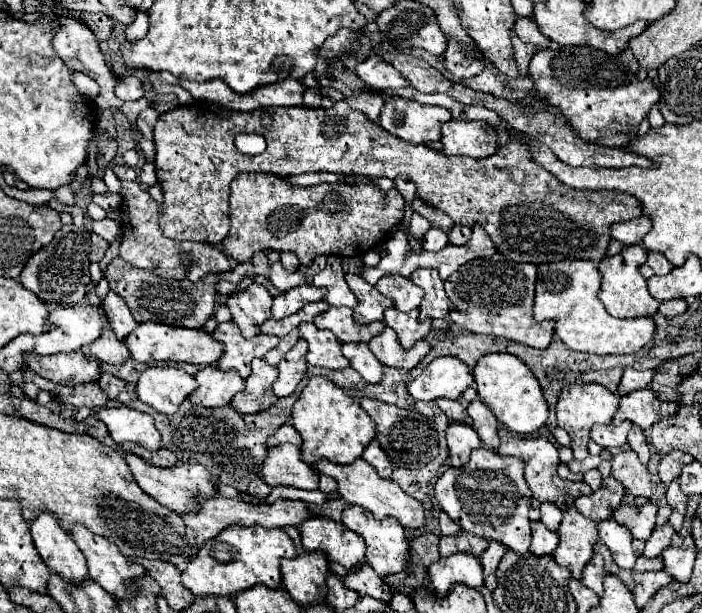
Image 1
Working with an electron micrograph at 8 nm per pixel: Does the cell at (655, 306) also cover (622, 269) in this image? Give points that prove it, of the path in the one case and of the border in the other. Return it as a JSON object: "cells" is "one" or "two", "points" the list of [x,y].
{"cells":"one","points":[[627,296]]}

